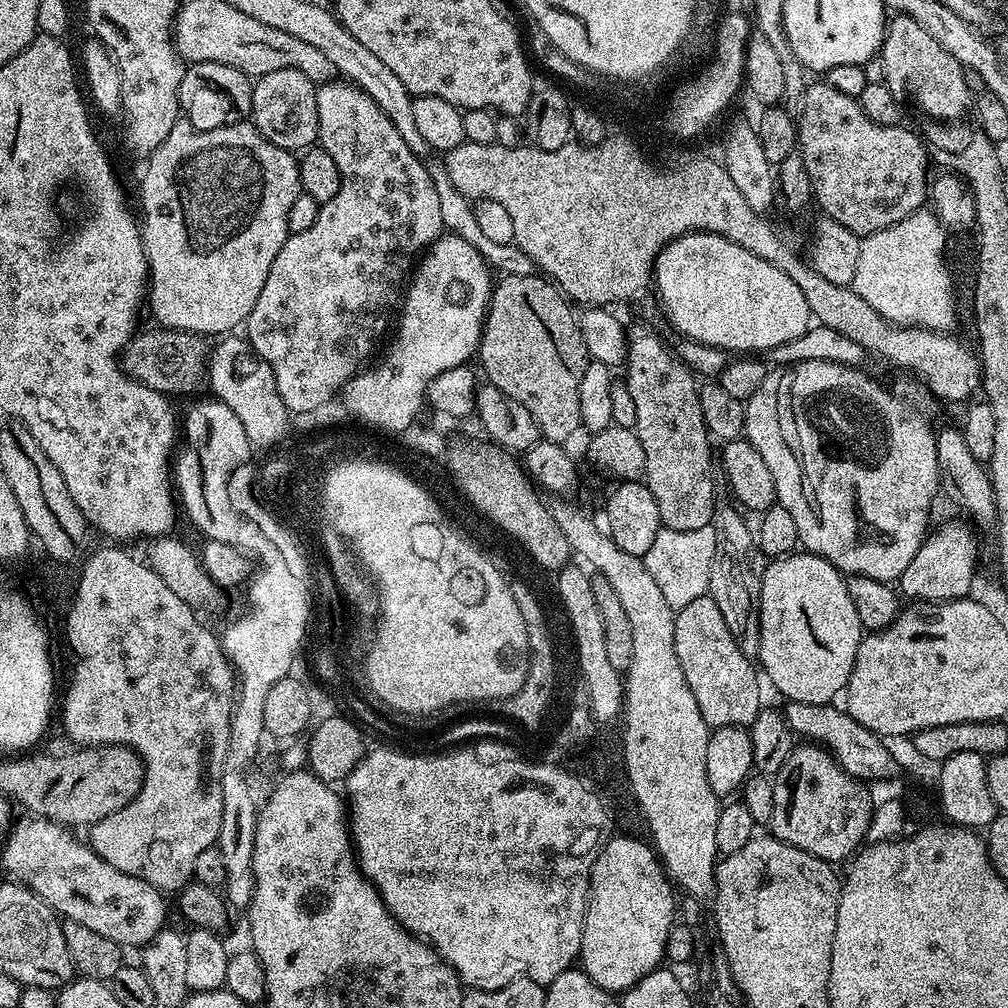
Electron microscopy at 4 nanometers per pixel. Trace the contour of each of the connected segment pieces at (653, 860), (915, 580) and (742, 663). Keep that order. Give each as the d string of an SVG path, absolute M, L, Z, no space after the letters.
M626 834L613 837L601 850L603 858L596 859L592 868L592 881L588 884L588 908L584 912L578 960L583 972L595 984L613 994L627 992L642 978L646 978L646 974L661 967L668 951L668 935L674 927L674 917L678 912L677 897L672 897L674 885L668 879L660 857L645 844L640 840L631 840Z
M952 520L941 528L933 527L924 537L922 546L910 566L902 570L898 588L912 602L943 602L946 600L963 600L972 588L972 579L976 576L976 536L967 523L959 524Z
M708 594L694 599L694 602L677 611L674 650L678 650L678 662L682 662L682 674L686 674L686 682L690 682L690 690L694 690L694 698L698 698L698 710L702 710L702 718L709 729L722 726L743 728L754 722L754 718L762 711L760 684L755 675L755 665L742 654L738 644L734 642L721 611Z

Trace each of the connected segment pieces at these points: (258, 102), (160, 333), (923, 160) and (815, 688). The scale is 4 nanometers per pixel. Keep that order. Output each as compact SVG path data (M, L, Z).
M274 70L274 74L259 77L252 85L251 123L279 148L303 150L313 147L320 135L317 87L299 70Z
M153 327L148 332L133 335L120 356L121 368L134 380L150 386L167 396L190 394L203 385L207 375L207 359L210 350L207 341L199 333L175 328Z
M827 82L809 83L802 101L803 109L796 120L798 159L805 163L815 203L820 203L827 219L846 226L863 238L894 226L925 207L930 189L930 152L923 139L911 127L883 128L878 126L878 122L870 122L857 97L842 94L842 90L834 90Z
M797 550L767 565L761 584L760 632L759 663L764 663L765 674L784 698L807 704L830 704L839 692L841 695L847 689L862 639L862 625L848 593L847 579L826 558Z

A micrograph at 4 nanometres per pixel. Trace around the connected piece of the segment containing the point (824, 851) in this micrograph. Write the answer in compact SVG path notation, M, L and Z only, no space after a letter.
M811 742L801 745L801 748L800 745L793 747L783 766L774 773L774 814L770 832L782 842L836 866L839 860L855 857L865 843L874 799L861 781L842 770L828 749Z

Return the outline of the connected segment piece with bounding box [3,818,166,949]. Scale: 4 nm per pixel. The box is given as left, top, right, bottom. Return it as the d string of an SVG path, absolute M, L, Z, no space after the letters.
M24 818L11 825L10 831L3 841L4 868L13 872L15 879L20 884L27 886L38 898L44 900L64 920L82 922L89 930L102 934L102 938L110 938L110 942L119 944L125 949L136 948L148 944L153 937L165 927L164 900L165 893L160 889L150 886L150 882L142 882L142 878L134 878L130 874L122 874L110 862L103 860L91 843L79 840L73 829L56 824L52 820L39 818Z

